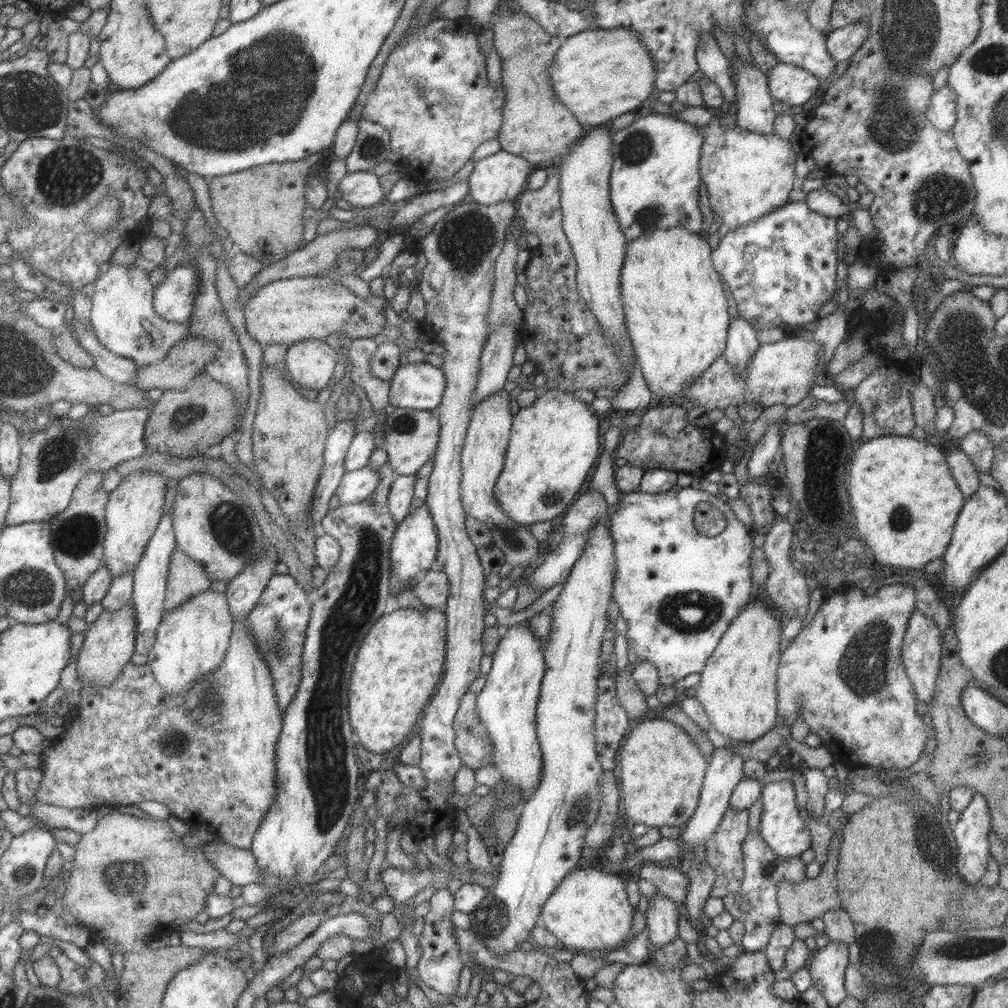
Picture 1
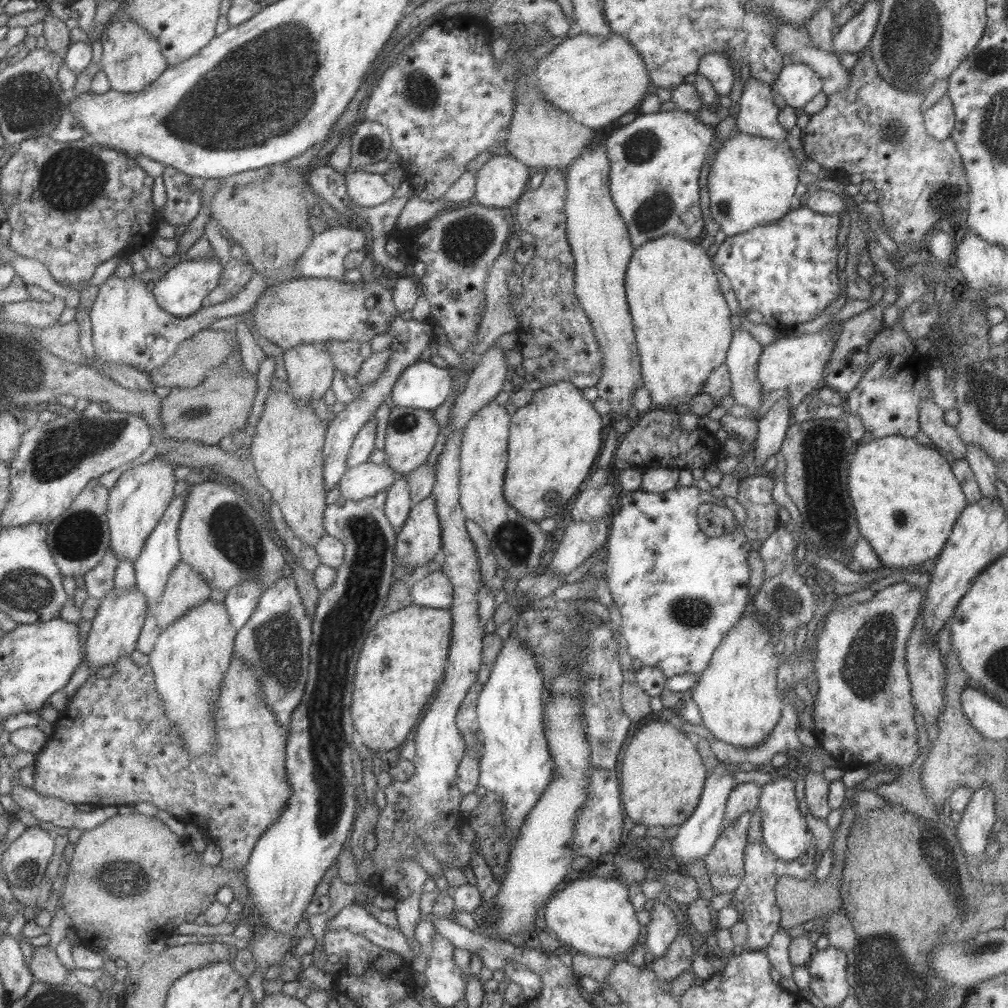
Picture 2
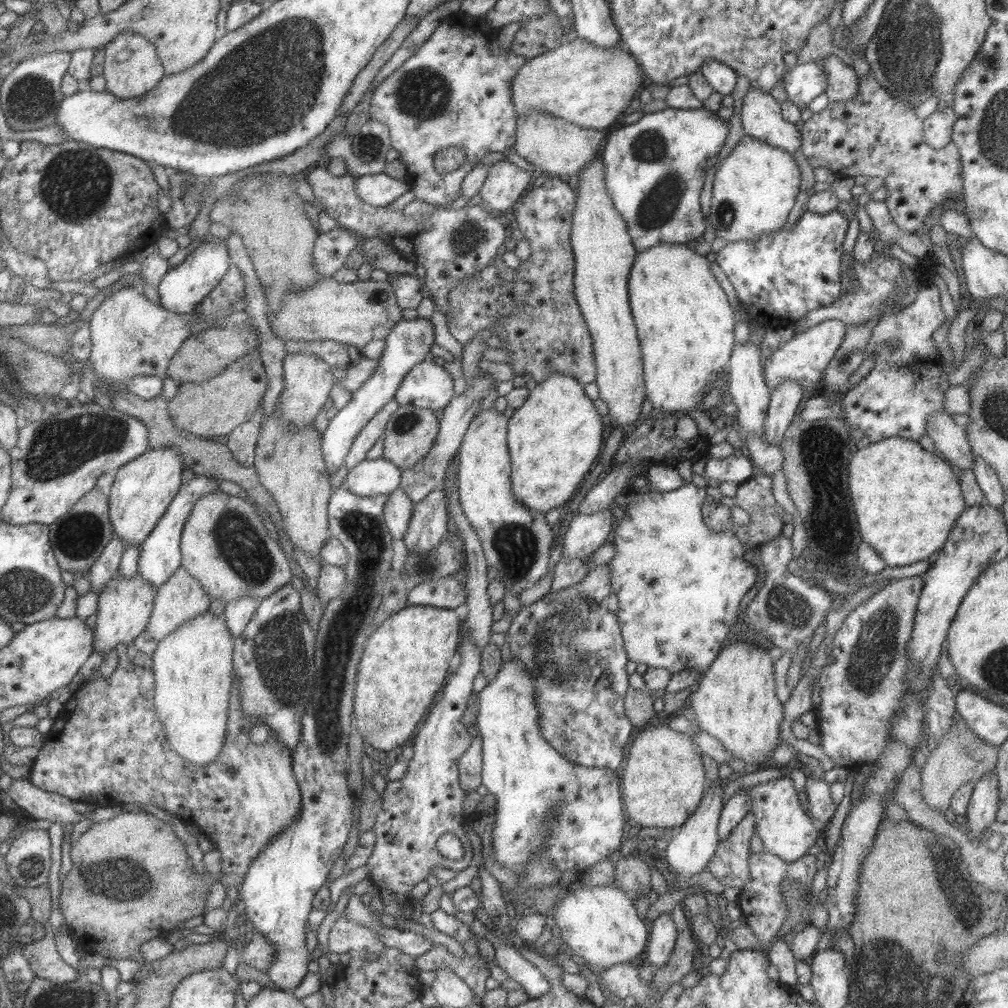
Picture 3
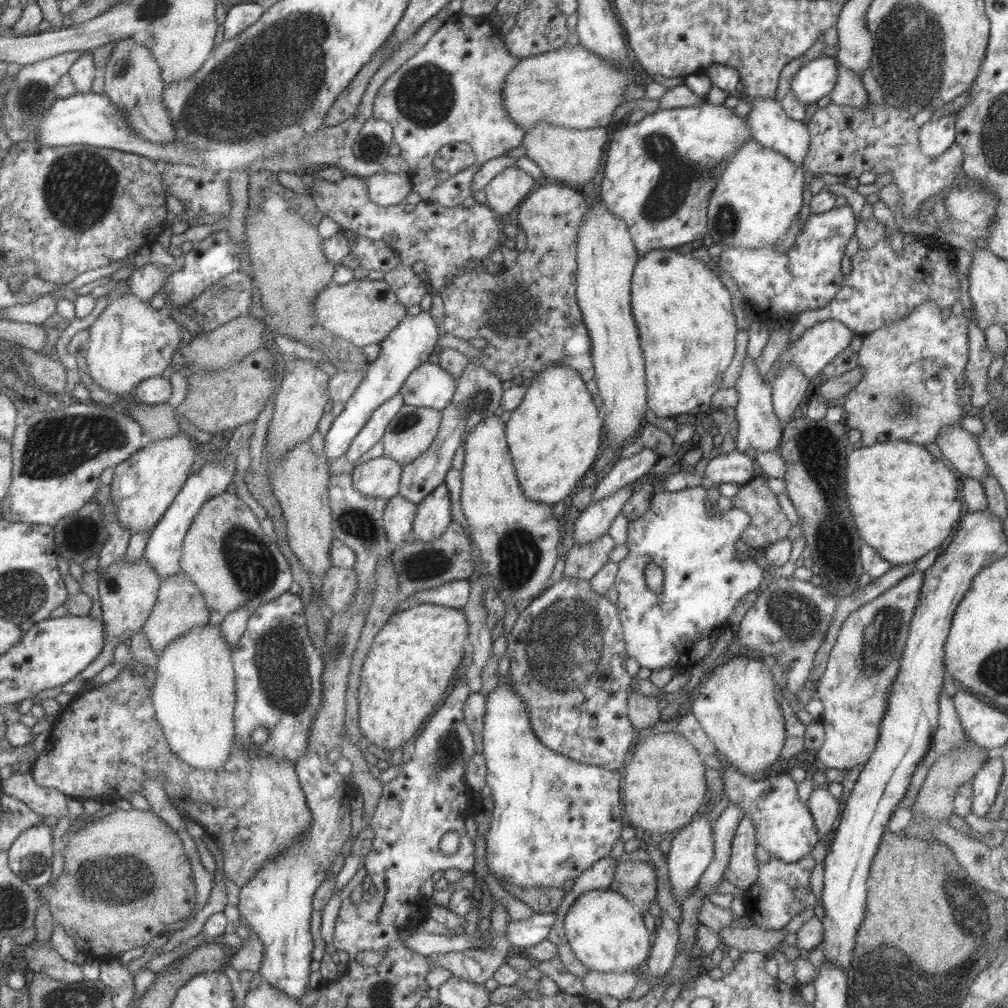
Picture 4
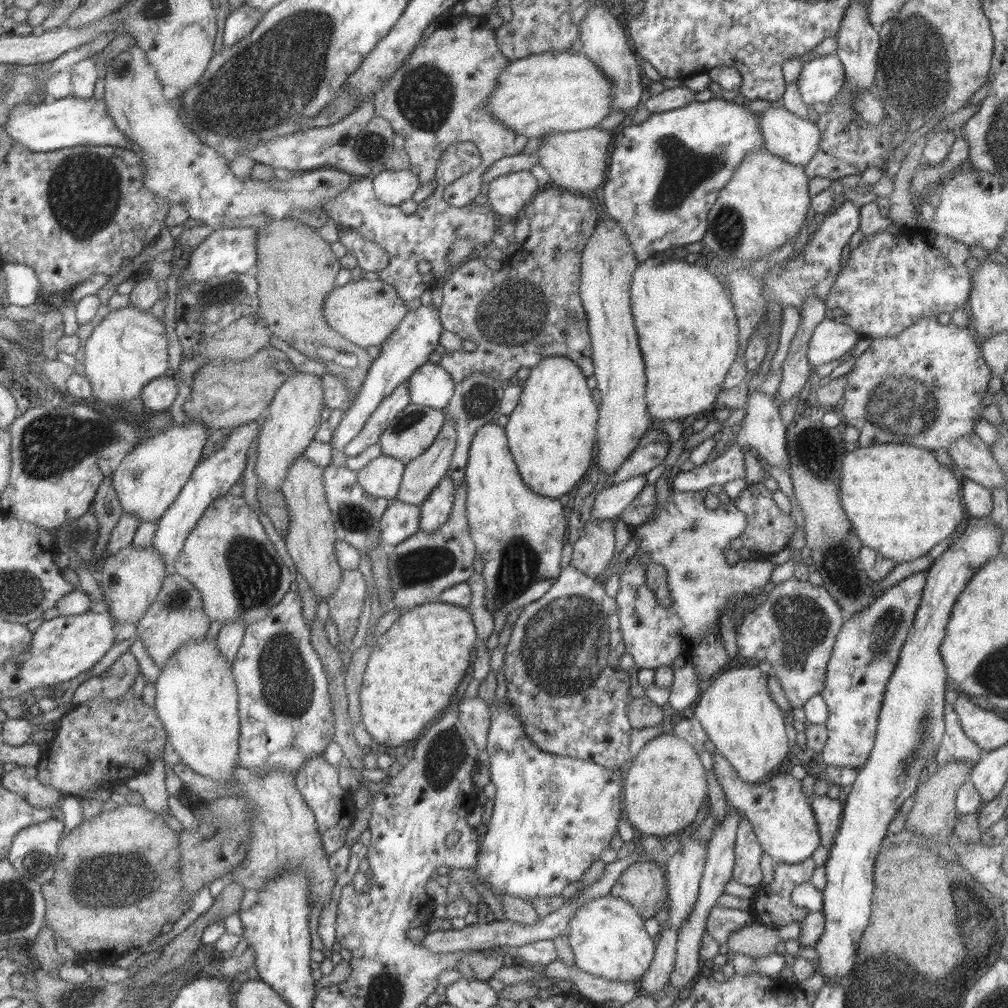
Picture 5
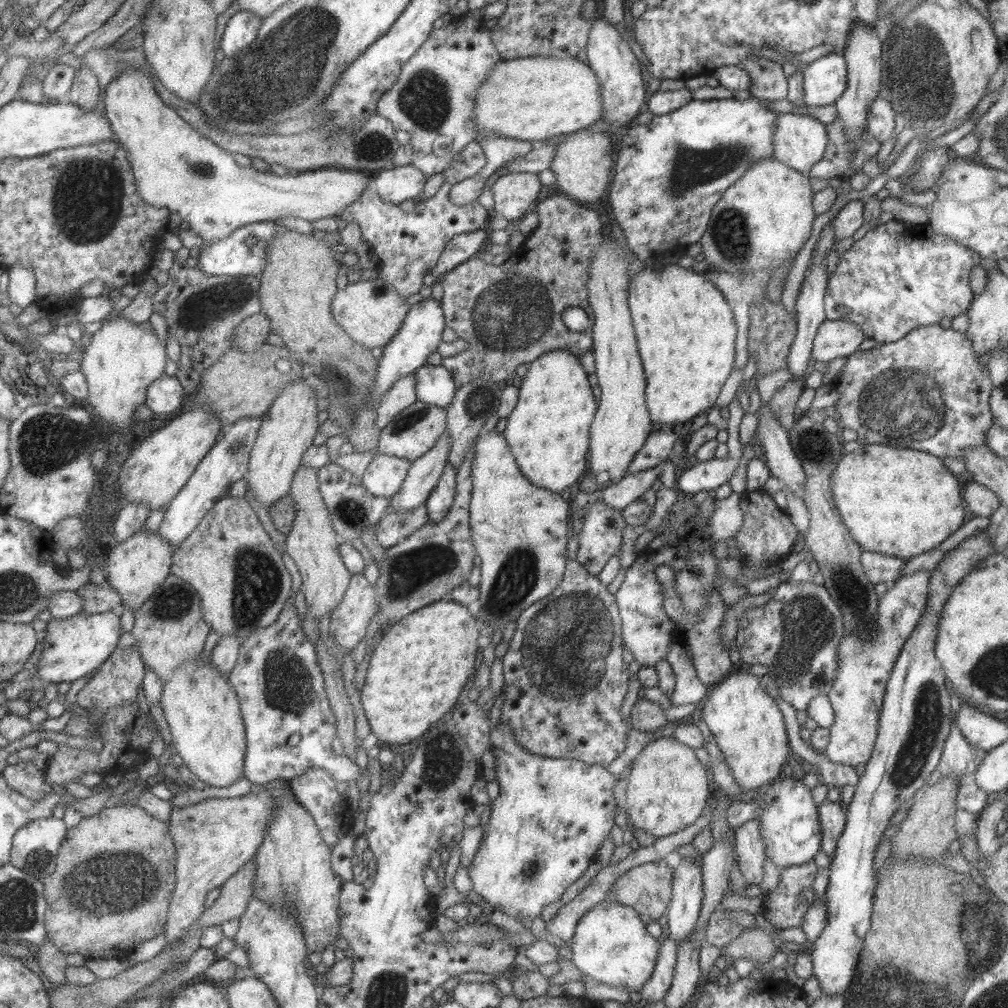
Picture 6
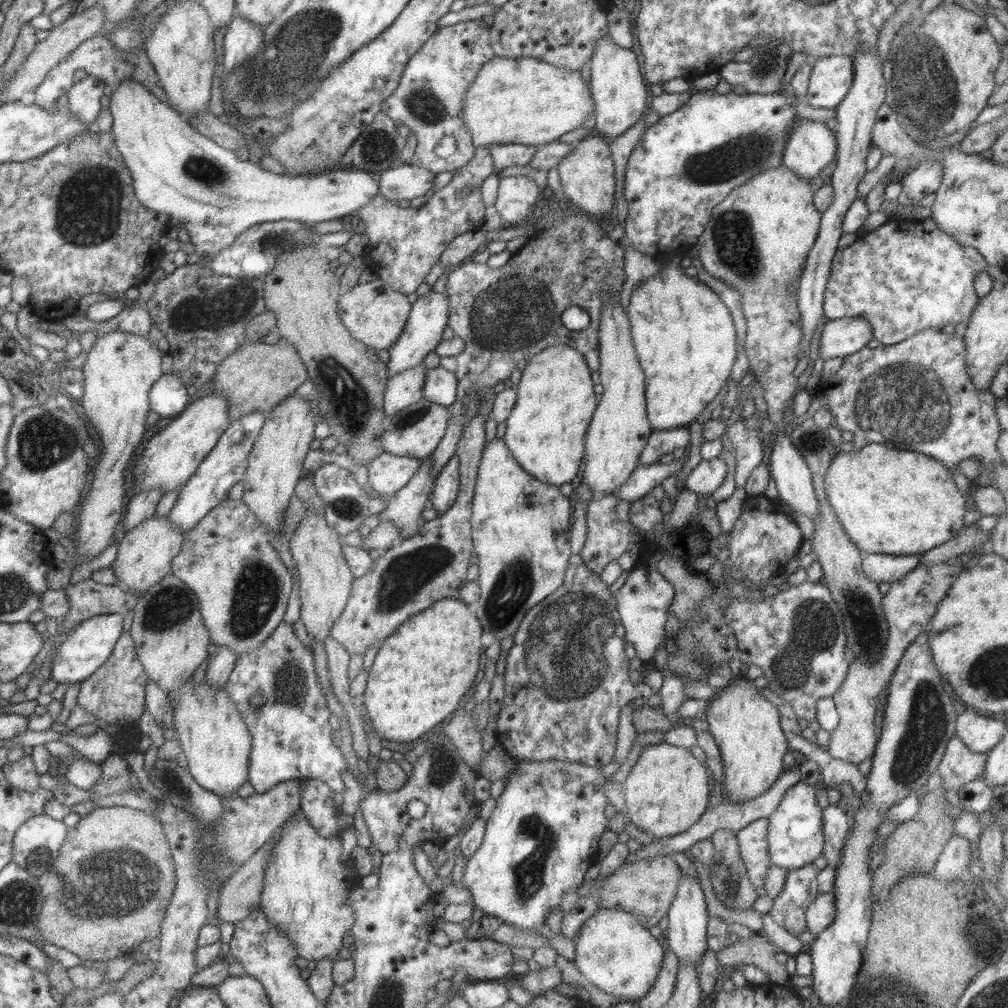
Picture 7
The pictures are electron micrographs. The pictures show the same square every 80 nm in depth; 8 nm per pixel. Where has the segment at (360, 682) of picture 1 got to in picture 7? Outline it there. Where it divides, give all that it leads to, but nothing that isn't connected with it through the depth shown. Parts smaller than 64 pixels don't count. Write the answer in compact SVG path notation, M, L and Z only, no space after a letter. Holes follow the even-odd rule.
M443 597L407 618L393 630L393 634L385 638L385 642L378 644L373 666L368 670L366 688L359 698L366 709L372 730L377 732L380 739L390 740L401 748L404 744L419 739L444 718L452 716L465 690L473 684L477 668L481 666L479 638L482 631L481 623L464 602L456 597Z

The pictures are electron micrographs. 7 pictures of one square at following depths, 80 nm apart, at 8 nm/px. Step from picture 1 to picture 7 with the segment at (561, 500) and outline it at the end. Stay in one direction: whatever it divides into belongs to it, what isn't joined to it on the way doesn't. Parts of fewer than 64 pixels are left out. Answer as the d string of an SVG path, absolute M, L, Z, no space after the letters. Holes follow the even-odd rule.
M566 344L548 346L526 361L520 382L514 389L516 400L510 416L505 420L505 434L502 438L505 447L529 477L555 487L570 484L577 476L579 465L583 463L585 434L597 407L585 359L582 354Z

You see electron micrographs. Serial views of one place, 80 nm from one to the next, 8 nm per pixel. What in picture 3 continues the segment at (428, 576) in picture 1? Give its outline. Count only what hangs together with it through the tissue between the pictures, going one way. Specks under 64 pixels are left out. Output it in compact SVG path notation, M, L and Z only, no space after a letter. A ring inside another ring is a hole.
M449 575L416 584L407 593L406 605L454 609L465 600L465 583Z

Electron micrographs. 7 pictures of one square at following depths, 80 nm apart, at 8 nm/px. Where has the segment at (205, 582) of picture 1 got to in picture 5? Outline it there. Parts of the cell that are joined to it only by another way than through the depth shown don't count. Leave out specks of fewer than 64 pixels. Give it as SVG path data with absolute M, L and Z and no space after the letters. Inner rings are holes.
M173 573L165 576L153 602L136 622L136 636L143 642L151 660L161 668L182 644L205 637L209 622L199 591L186 578Z

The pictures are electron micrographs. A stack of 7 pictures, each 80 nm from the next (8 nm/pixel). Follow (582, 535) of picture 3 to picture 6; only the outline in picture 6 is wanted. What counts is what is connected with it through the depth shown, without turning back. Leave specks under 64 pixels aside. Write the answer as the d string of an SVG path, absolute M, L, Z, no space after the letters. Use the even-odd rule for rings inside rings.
M654 467L625 475L617 484L598 491L598 499L609 508L623 510L632 500L639 498L661 474L661 467Z

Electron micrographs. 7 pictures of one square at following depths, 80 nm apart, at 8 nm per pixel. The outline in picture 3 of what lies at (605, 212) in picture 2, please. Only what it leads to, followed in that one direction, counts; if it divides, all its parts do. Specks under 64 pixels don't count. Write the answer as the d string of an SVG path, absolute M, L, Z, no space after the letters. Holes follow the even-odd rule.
M600 156L593 157L576 174L577 192L575 204L570 218L570 247L574 256L574 297L586 322L596 366L595 384L598 388L598 398L609 409L609 416L616 422L617 428L624 434L632 429L640 419L641 404L645 402L644 374L640 353L639 339L636 335L636 326L628 305L627 277L632 265L636 250L633 248L630 234L623 217L613 209L609 200L604 181L604 162Z

